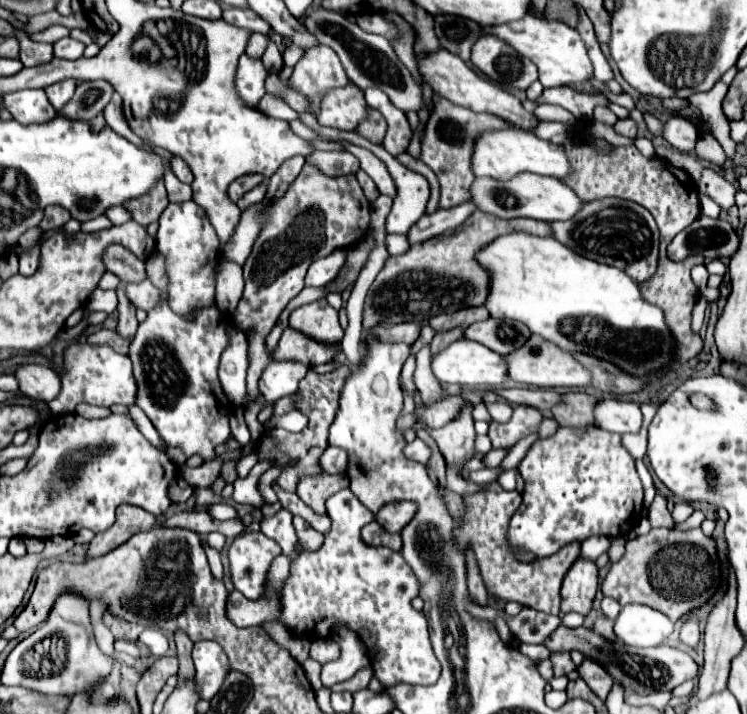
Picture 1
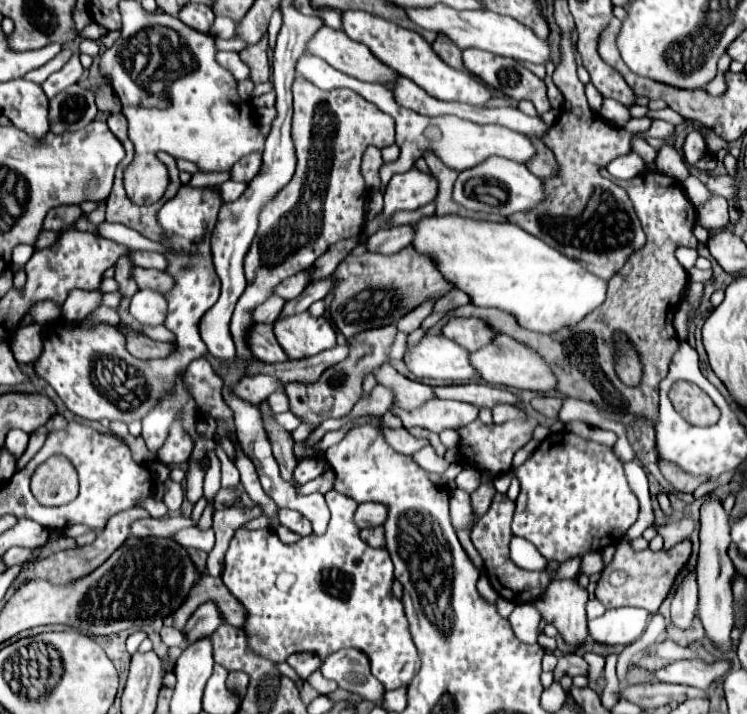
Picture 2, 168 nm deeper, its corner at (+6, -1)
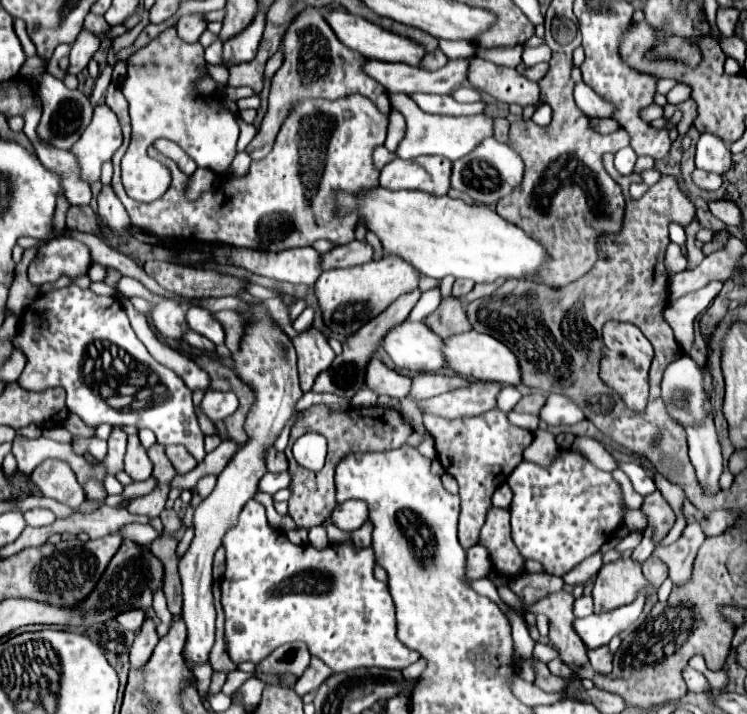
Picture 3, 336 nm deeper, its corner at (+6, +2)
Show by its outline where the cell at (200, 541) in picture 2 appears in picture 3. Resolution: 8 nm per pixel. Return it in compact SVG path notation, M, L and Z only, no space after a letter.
M135 522L135 524L127 524L125 528L121 528L119 536L123 540L131 540L135 544L149 546L151 540L157 538L157 530L151 524L139 524L139 522Z

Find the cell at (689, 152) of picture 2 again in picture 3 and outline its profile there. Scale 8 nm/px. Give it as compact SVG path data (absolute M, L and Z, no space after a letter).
M701 134L697 142L695 166L699 170L723 176L731 168L731 164L731 150L725 146L725 142L713 134Z

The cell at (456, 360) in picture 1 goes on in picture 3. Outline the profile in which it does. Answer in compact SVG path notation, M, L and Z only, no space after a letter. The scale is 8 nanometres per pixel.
M405 320L393 326L383 336L381 346L399 368L413 372L445 370L445 360L441 356L441 338L431 332L425 322Z

